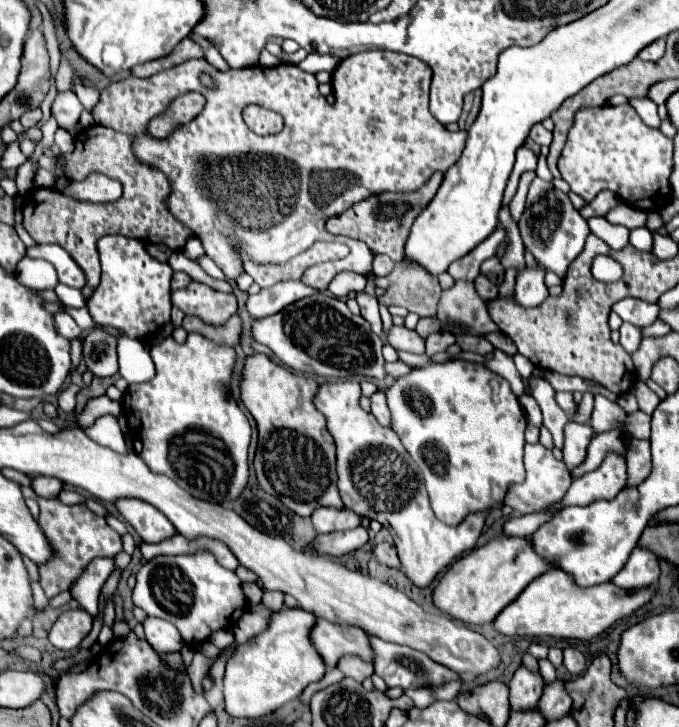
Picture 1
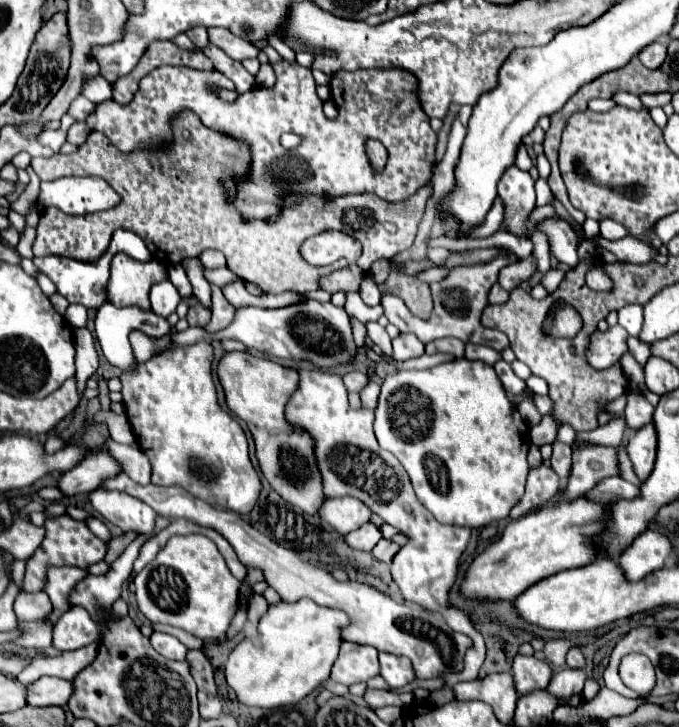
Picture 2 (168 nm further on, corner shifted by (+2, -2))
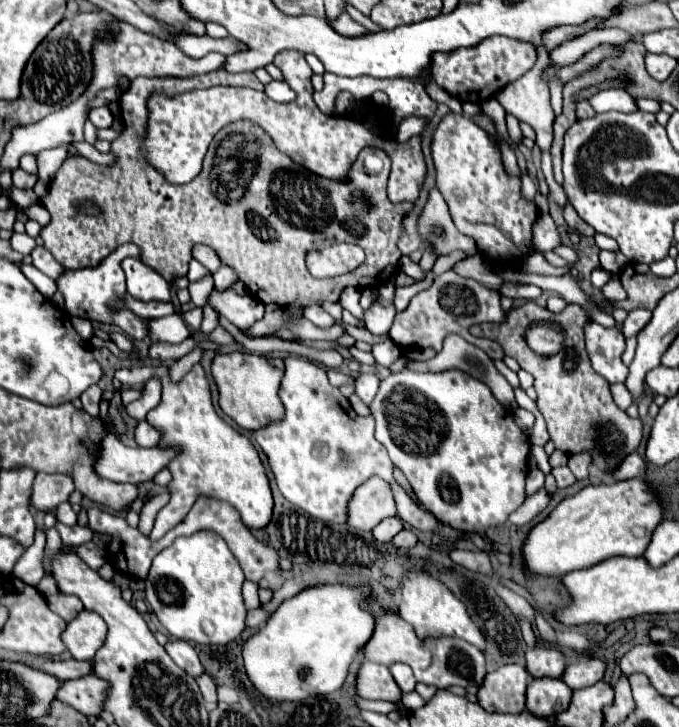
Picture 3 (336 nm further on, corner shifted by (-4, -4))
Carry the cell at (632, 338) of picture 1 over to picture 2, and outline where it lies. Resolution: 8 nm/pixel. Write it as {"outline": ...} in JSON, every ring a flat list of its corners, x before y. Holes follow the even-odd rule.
{"outline":[[617,324,611,326,607,332,595,330,589,336,589,348,585,352,585,358,589,366,595,370,607,370,615,366,623,352,627,352,627,332]]}

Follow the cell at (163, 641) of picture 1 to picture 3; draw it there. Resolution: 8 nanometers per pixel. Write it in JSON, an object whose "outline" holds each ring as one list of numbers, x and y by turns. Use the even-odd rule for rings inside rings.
{"outline":[[169,640,165,644,165,650,173,658,173,662,179,668,183,668,187,674,199,676,203,672,199,656,197,656,197,652,193,650,193,646,189,642,185,642,185,640]]}

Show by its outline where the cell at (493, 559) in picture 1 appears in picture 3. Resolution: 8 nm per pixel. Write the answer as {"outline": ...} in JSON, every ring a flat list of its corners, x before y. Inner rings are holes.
{"outline":[[643,478,587,486,571,498,561,500,543,522,531,528,521,546,525,576,563,576,573,570,591,568,613,556,641,556,661,520,661,506]]}

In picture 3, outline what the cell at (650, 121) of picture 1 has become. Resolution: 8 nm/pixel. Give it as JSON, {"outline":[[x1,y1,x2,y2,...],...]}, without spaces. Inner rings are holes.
{"outline":[[621,88,601,90,595,96,591,96,589,102,595,108,595,112,611,112,611,110,617,110,617,112,635,112,637,110,635,98,629,96]]}

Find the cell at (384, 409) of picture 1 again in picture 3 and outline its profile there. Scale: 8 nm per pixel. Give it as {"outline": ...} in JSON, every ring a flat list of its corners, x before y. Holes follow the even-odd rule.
{"outline":[[359,374,355,380,355,394,365,402,371,404,379,390,379,378,375,374]]}

